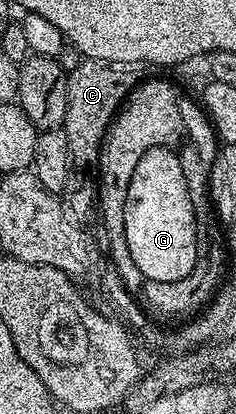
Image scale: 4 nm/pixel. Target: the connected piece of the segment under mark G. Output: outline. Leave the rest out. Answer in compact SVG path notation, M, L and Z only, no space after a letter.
M148 145L139 152L126 189L126 201L122 204L126 245L129 246L130 257L138 265L143 278L150 282L172 282L183 278L192 270L197 257L194 209L182 173L181 156L172 151L175 150L168 145Z

